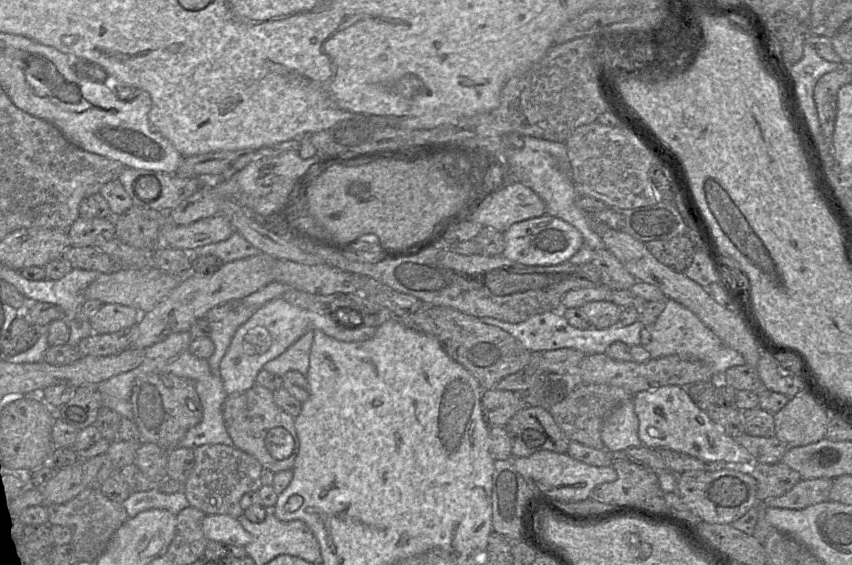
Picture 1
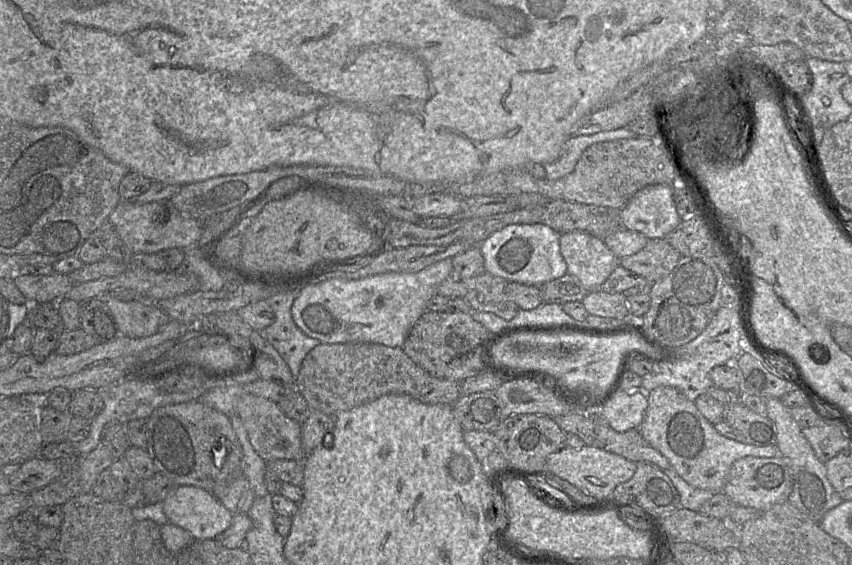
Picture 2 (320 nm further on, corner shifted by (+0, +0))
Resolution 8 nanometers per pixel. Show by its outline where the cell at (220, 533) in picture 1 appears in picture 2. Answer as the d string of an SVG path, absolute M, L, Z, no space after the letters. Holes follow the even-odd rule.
M176 486L162 501L168 523L188 531L195 540L215 539L229 528L233 514L212 494L196 486Z

